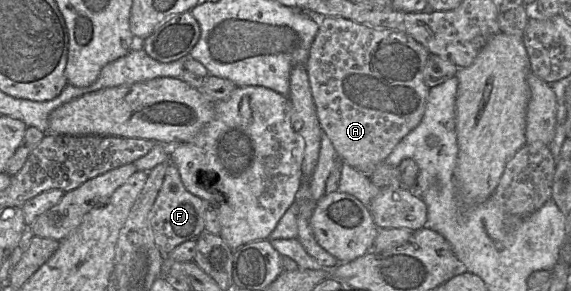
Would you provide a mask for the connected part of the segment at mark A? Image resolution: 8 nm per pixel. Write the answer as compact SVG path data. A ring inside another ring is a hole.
M342 17L319 19L319 30L311 45L305 68L319 124L324 134L331 140L343 163L347 163L360 172L370 172L376 165L384 162L395 146L420 123L425 112L430 89L423 79L423 70L429 54L424 46L409 35L397 30L374 28Z

